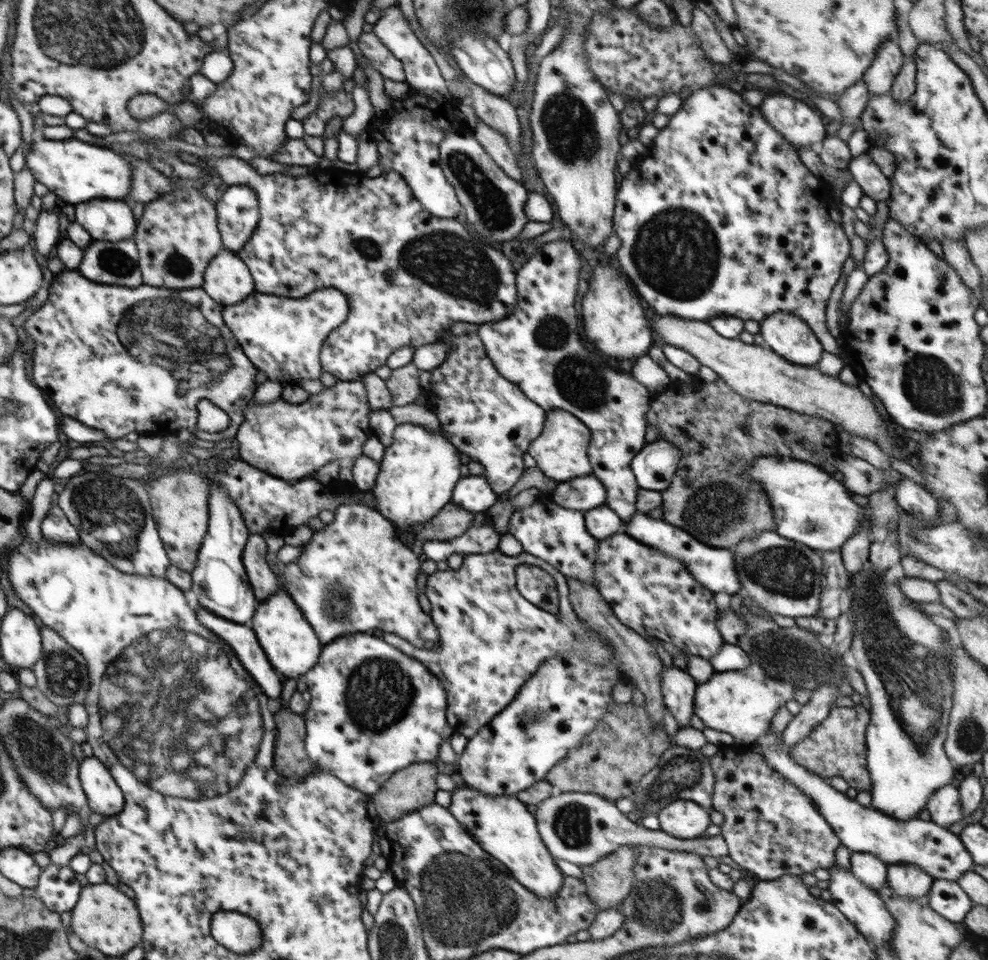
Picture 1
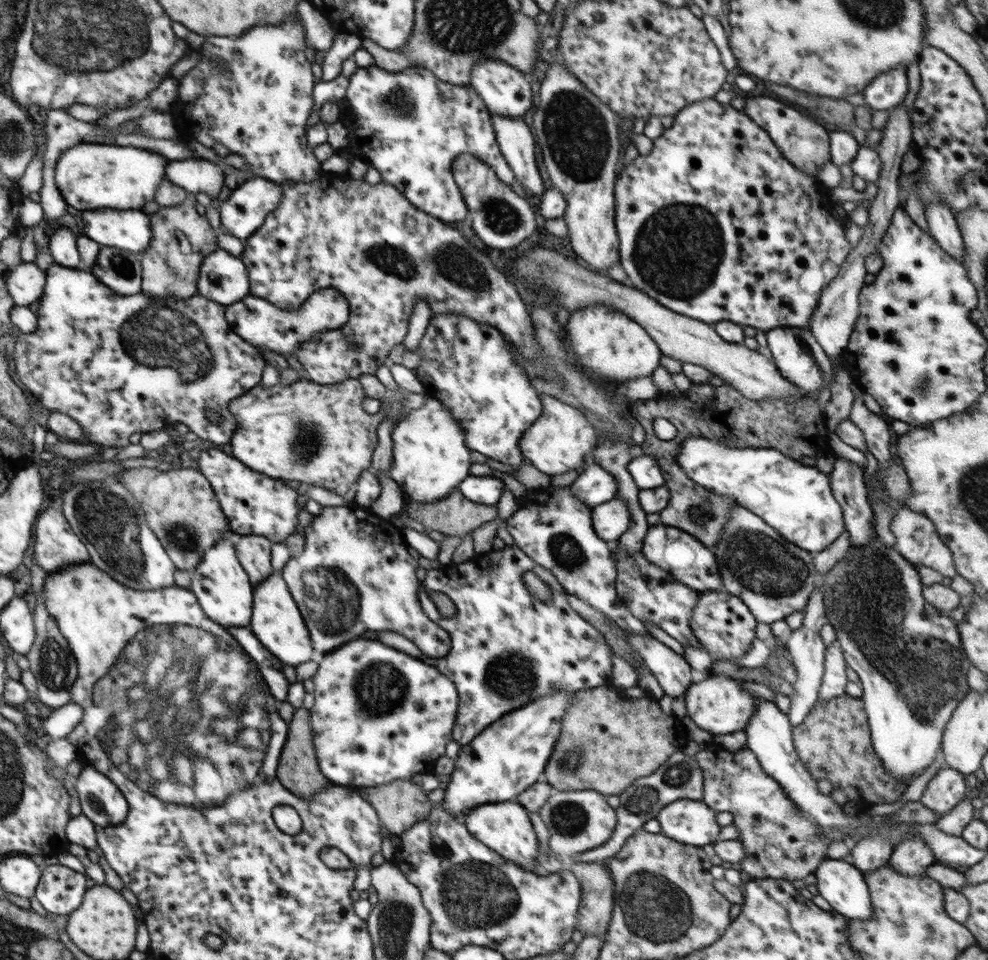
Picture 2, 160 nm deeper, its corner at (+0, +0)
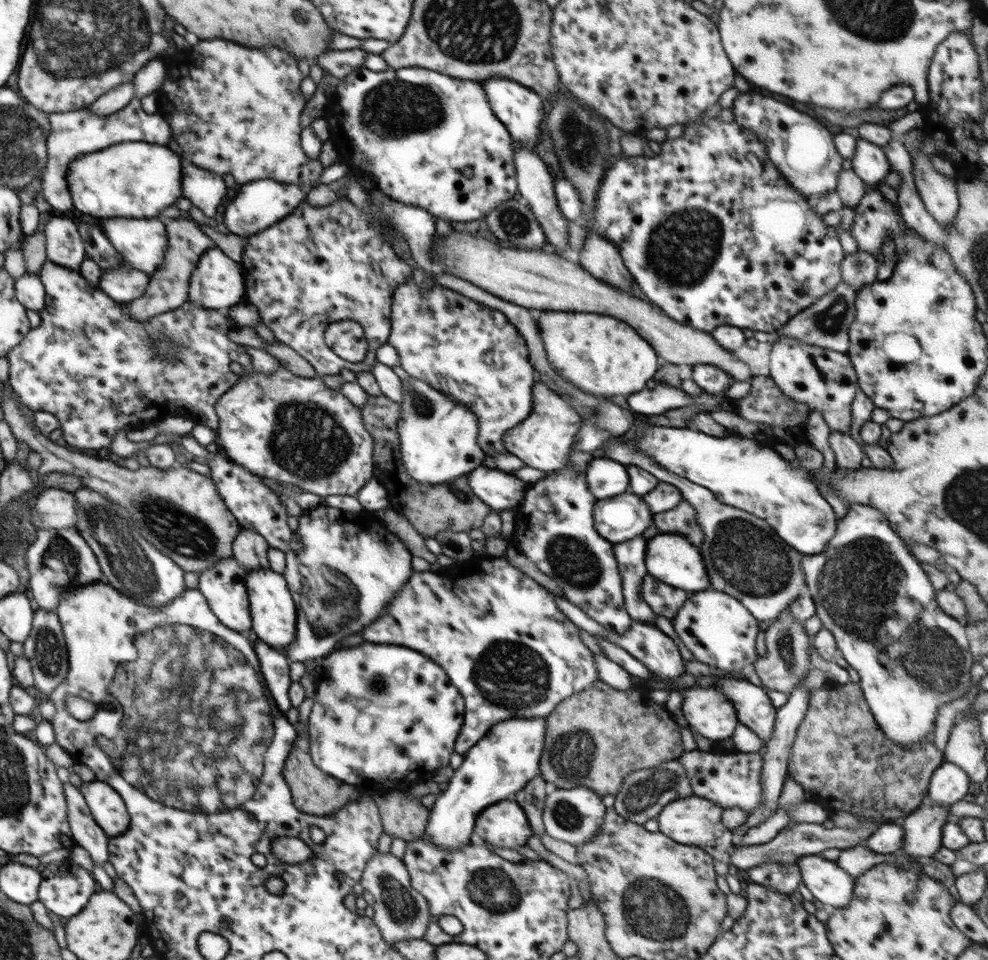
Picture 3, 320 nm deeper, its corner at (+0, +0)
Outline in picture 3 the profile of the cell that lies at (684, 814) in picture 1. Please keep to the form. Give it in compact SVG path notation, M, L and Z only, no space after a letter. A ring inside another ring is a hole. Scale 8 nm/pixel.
M692 794L664 806L657 817L659 832L676 843L696 846L713 859L730 864L730 853L734 849L736 839L733 832L721 822L722 814L723 808L720 805Z

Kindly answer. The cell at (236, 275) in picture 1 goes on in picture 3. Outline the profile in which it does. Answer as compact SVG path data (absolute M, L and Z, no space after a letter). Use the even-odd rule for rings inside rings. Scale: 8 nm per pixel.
M216 247L208 249L198 260L189 278L187 302L210 310L230 310L244 301L245 275L241 263L230 259L225 252Z

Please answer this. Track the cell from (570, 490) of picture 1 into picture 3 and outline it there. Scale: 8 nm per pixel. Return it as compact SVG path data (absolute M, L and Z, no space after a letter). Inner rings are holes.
M606 456L593 458L587 464L585 474L588 490L598 501L628 492L629 476L626 467Z

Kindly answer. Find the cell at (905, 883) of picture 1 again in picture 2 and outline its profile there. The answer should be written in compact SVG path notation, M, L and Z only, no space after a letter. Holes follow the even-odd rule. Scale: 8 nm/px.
M904 837L900 846L896 846L889 859L889 865L902 876L926 876L925 868L934 865L934 854L924 844L922 837Z

